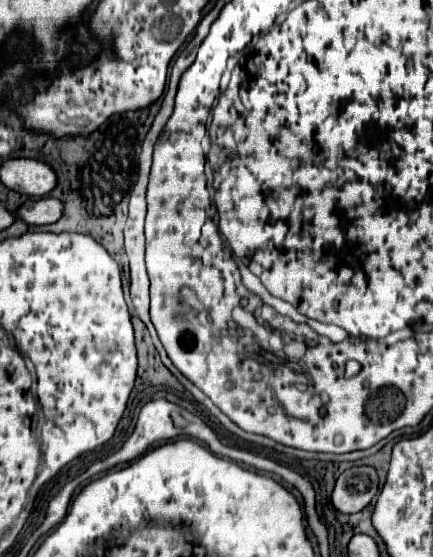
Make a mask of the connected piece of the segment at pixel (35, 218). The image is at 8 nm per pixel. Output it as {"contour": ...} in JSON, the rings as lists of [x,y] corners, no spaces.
{"contour":[[[55,197],[45,199],[29,199],[19,209],[19,217],[29,225],[51,225],[63,215],[63,203]]]}

